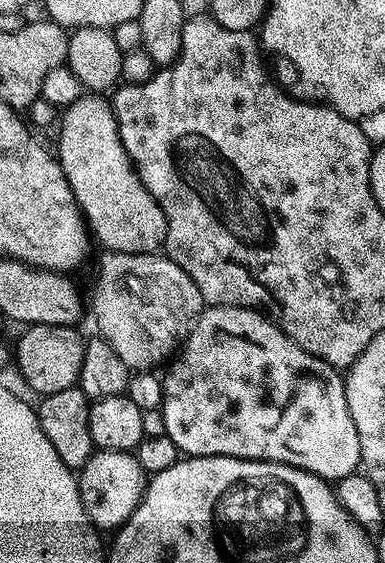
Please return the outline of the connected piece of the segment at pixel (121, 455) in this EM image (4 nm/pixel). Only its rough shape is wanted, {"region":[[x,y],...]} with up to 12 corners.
{"region":[[96,450],[78,472],[97,530],[123,526],[143,500],[135,453]]}

